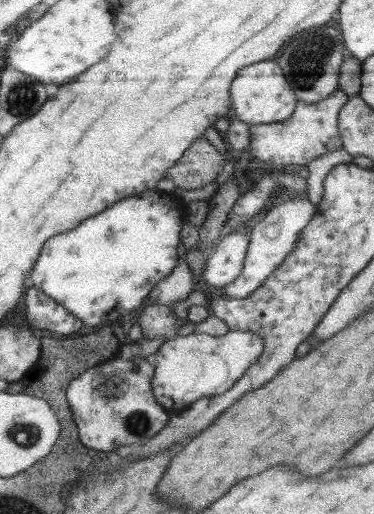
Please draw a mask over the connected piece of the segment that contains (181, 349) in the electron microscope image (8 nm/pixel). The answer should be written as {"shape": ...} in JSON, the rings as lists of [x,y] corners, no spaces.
{"shape":[[[228,330],[223,336],[201,333],[175,335],[165,340],[151,358],[155,368],[155,375],[151,379],[153,396],[166,411],[180,412],[200,398],[211,398],[229,390],[245,370],[259,359],[263,350],[261,338],[253,332]]]}

